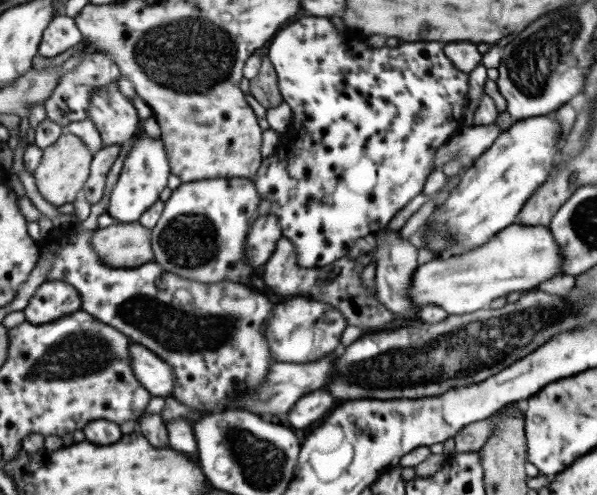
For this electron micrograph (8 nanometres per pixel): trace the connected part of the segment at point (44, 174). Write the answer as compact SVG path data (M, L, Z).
M63 131L55 143L45 148L42 162L32 174L37 190L46 201L56 207L74 202L78 198L78 194L87 186L87 180L91 176L93 157L93 152L83 138Z

